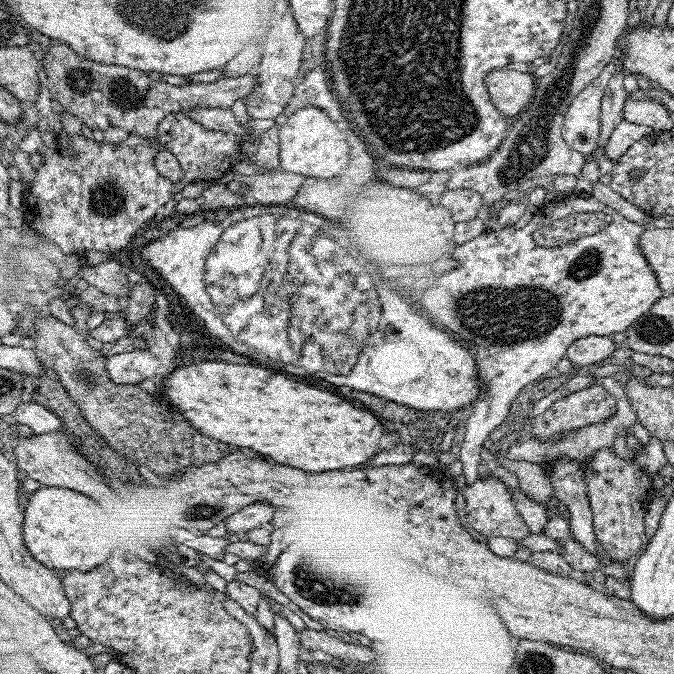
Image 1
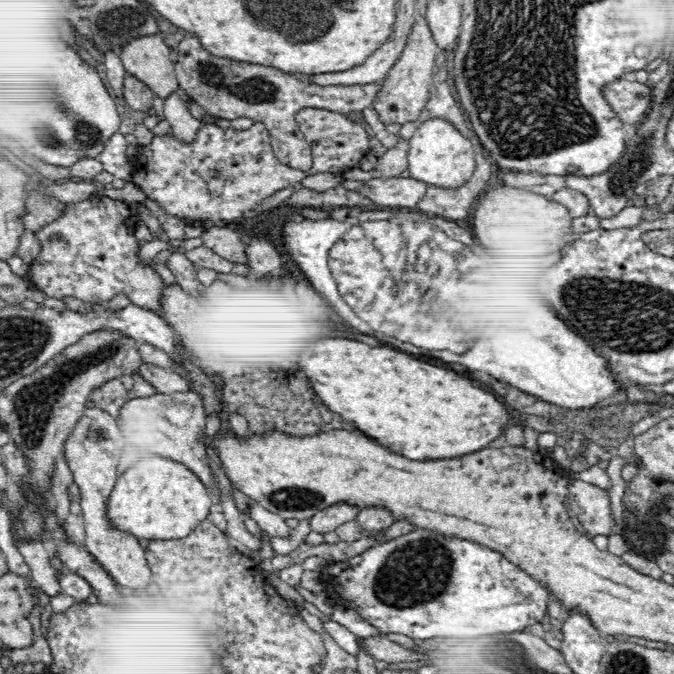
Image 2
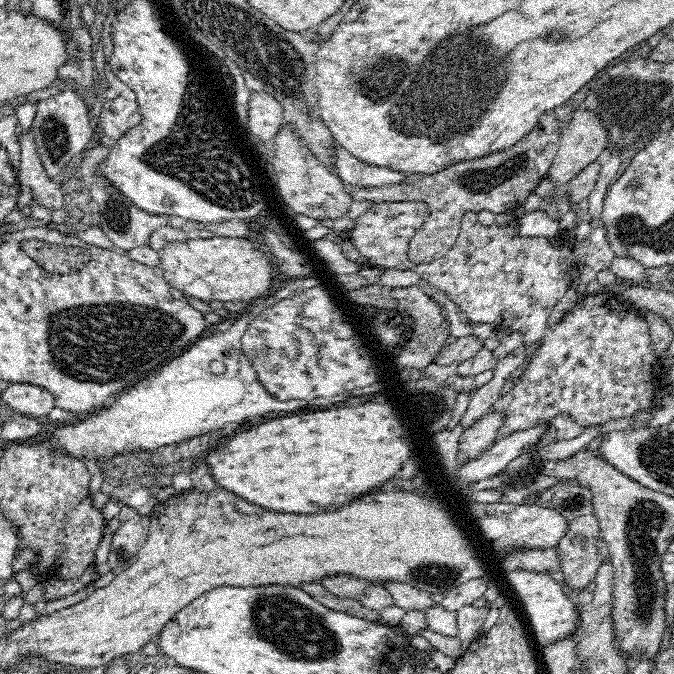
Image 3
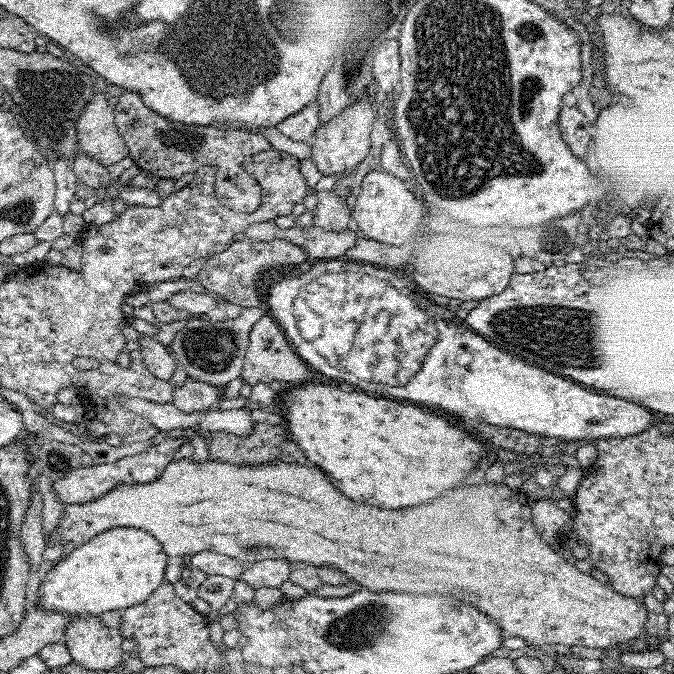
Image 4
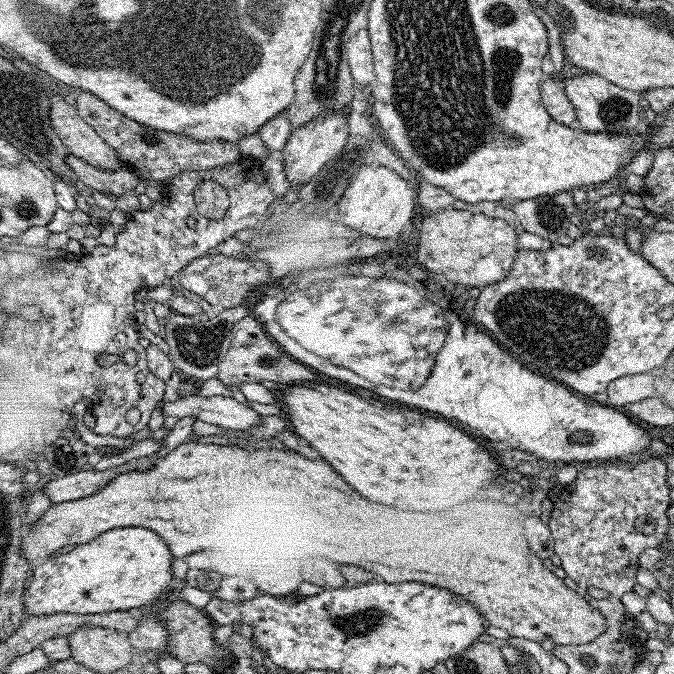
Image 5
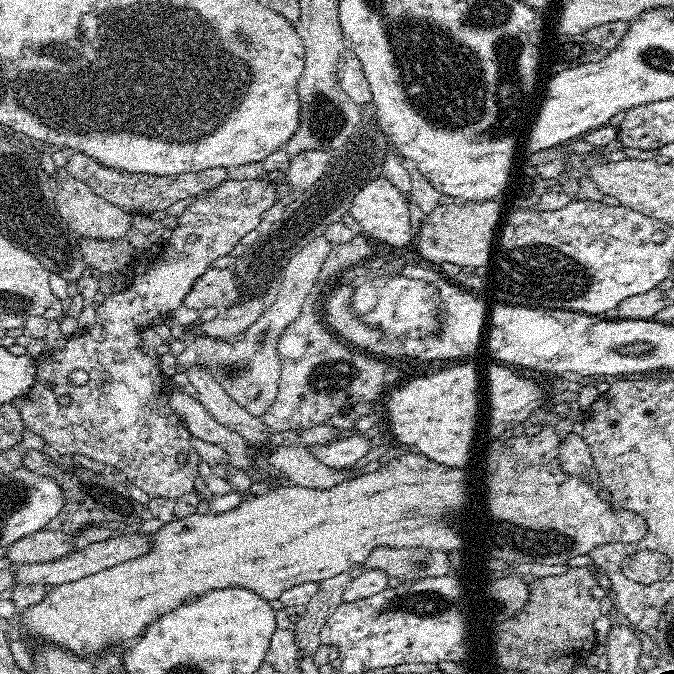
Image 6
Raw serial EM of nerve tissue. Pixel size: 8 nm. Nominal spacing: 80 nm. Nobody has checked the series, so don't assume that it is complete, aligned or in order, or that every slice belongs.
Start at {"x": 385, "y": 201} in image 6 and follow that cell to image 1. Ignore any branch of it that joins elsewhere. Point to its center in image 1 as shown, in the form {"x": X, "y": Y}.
{"x": 312, "y": 146}

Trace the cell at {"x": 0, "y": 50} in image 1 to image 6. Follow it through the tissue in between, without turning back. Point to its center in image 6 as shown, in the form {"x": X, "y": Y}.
{"x": 89, "y": 216}

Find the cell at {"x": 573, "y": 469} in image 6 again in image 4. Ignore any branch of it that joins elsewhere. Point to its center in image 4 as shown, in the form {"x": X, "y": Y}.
{"x": 555, "y": 526}

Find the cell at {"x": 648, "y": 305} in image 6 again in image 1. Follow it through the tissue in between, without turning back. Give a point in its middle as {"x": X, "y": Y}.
{"x": 588, "y": 350}

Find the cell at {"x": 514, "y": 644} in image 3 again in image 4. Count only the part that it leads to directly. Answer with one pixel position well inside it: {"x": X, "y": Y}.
{"x": 166, "y": 632}

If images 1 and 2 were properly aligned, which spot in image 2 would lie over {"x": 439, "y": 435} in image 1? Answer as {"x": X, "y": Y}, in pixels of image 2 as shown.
{"x": 554, "y": 424}

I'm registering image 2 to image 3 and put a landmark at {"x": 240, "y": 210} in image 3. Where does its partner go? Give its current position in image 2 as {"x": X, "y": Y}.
{"x": 504, "y": 160}

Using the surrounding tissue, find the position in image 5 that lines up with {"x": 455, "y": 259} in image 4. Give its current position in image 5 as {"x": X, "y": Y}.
{"x": 460, "y": 232}

